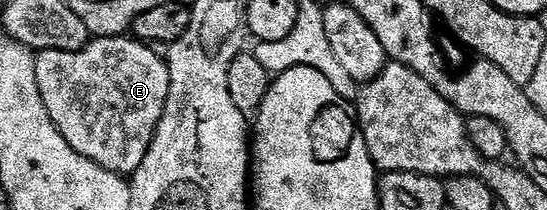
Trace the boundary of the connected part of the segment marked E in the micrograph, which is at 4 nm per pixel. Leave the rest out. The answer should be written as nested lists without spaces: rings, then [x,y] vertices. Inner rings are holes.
[[[102,36],[90,39],[78,52],[50,48],[38,51],[33,62],[33,76],[39,82],[43,106],[47,106],[47,114],[51,114],[51,122],[55,122],[59,134],[67,138],[67,146],[83,154],[83,158],[91,158],[91,162],[103,166],[103,170],[132,177],[143,158],[147,158],[147,150],[165,113],[169,93],[168,63],[156,56],[150,45],[136,38]]]

